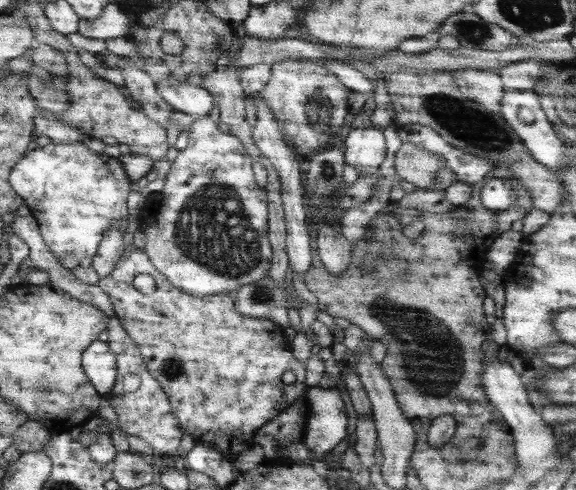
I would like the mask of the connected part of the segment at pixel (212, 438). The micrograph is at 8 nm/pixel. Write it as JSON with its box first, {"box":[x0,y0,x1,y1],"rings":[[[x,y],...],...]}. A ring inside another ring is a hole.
{"box":[96,245,308,460],"rings":[[[131,245],[124,246],[112,271],[108,276],[99,278],[96,286],[110,300],[110,306],[114,310],[113,317],[121,322],[127,336],[137,347],[144,367],[162,388],[181,434],[188,434],[195,443],[218,450],[228,460],[250,448],[254,432],[308,390],[304,366],[302,361],[296,360],[292,355],[284,328],[270,320],[241,316],[234,308],[232,292],[206,297],[190,296],[170,285],[154,269],[144,251]],[[136,274],[152,276],[154,294],[140,294],[132,286]],[[286,370],[296,377],[293,387],[286,388],[281,382],[280,376]]]}

